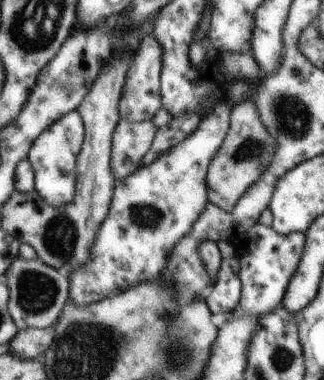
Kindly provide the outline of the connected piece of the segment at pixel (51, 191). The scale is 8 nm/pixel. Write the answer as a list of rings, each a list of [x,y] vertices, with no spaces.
[[[77,109],[60,117],[35,139],[28,153],[35,171],[35,192],[51,207],[65,207],[75,197],[76,161],[84,140],[84,123]]]

